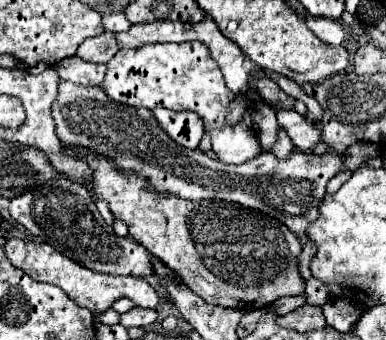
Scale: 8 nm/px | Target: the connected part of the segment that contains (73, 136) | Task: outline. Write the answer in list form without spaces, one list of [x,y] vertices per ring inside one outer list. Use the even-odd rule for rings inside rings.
[[[59,80],[59,94],[53,102],[53,118],[63,142],[77,142],[77,146],[93,146],[95,152],[111,152],[119,156],[123,170],[137,170],[137,174],[149,178],[159,192],[191,200],[219,198],[237,202],[277,218],[299,238],[305,238],[307,228],[317,220],[327,180],[345,170],[345,164],[337,154],[315,156],[299,152],[291,152],[285,158],[279,158],[273,152],[261,152],[261,156],[241,166],[221,164],[199,150],[173,144],[173,140],[157,128],[151,110],[113,104],[113,100],[101,92],[101,86],[81,88]]]

